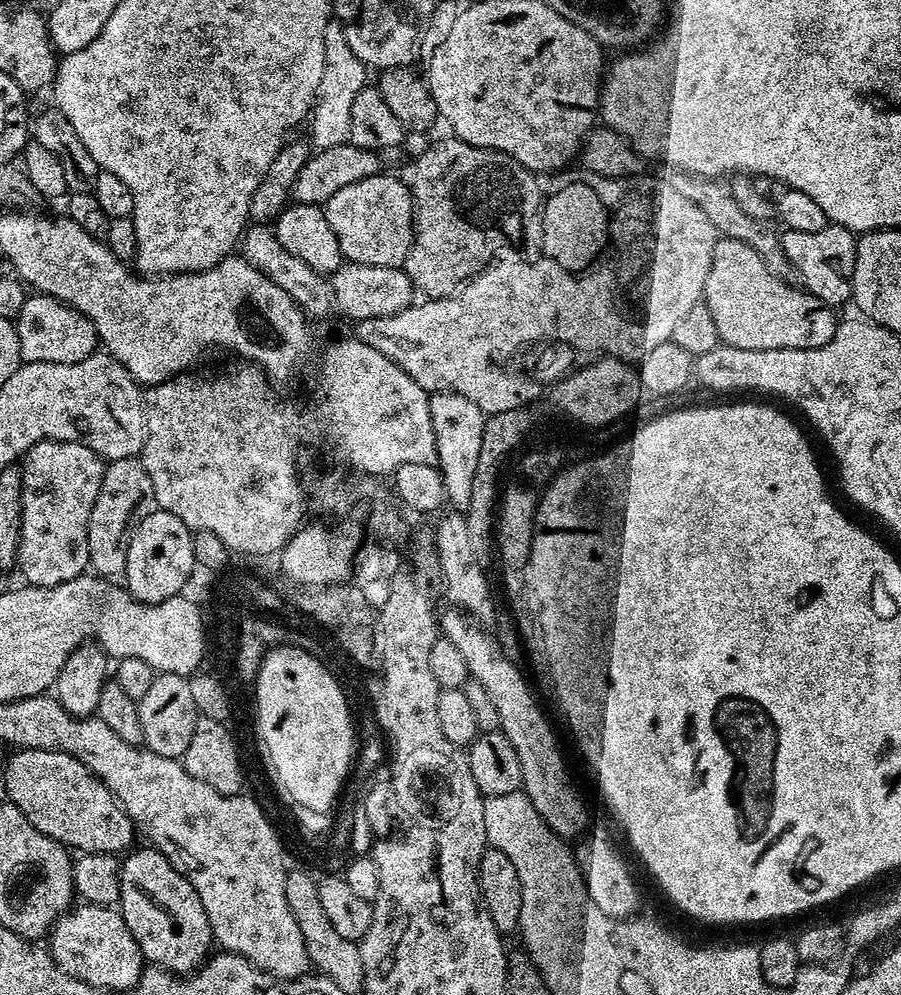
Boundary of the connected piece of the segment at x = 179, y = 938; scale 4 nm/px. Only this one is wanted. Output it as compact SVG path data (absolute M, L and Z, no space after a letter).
M151 846L137 847L123 857L120 866L120 916L130 926L130 934L134 934L134 942L142 950L145 961L149 965L163 968L165 972L177 974L192 974L200 968L210 955L213 947L212 927L206 918L206 909L202 906L202 898L198 898L198 890L190 886L190 882L172 863Z

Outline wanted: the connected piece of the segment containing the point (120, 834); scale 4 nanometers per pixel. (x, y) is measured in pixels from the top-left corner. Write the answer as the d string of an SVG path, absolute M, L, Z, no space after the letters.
M22 748L11 753L4 768L4 792L12 804L42 834L57 840L77 853L110 852L124 854L138 836L132 819L124 812L112 791L78 758L70 754L41 748Z

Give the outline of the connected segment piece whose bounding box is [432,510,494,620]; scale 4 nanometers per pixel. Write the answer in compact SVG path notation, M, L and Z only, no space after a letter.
M448 510L442 515L444 516L437 522L432 533L440 576L444 578L446 596L452 603L449 605L459 606L465 613L475 619L488 618L494 612L494 596L490 582L478 560L478 546L470 539L470 532L466 527L463 513Z

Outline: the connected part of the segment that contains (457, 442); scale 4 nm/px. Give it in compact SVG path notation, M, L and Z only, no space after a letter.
M434 392L429 395L430 422L436 439L436 467L442 474L444 495L453 509L463 510L470 502L474 469L478 466L478 450L482 450L482 426L486 414L457 392Z

